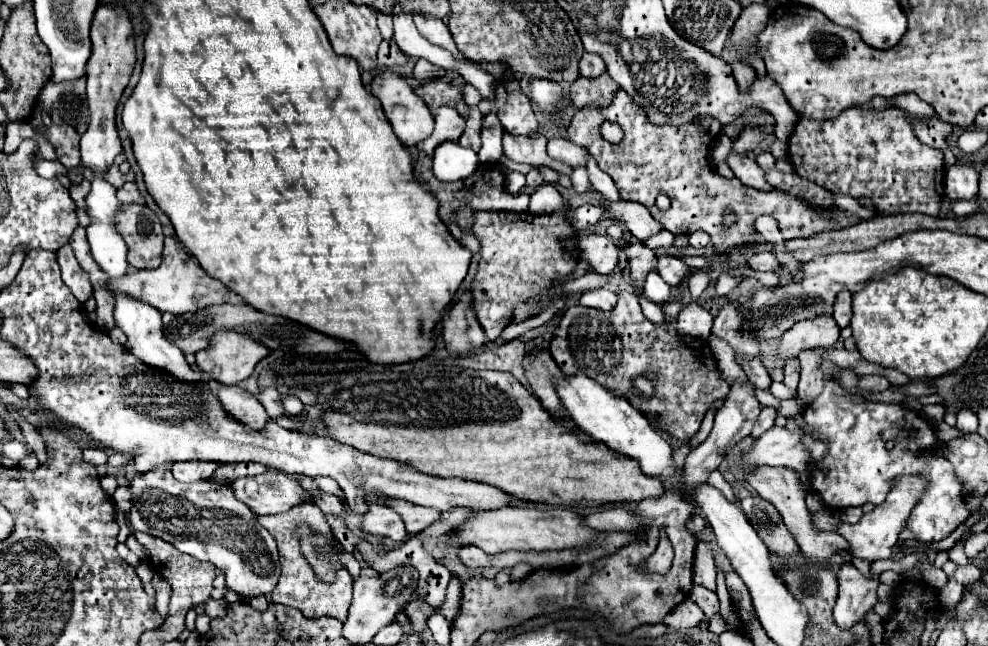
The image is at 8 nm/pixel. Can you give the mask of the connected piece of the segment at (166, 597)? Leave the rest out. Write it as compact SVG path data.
M159 574L154 575L151 584L156 591L156 609L166 619L171 596L171 586Z

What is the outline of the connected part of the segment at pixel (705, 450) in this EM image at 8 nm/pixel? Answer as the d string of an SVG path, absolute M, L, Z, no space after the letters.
M750 382L748 384L734 384L730 388L730 394L726 396L724 406L716 412L714 428L712 428L710 436L702 444L692 448L692 452L688 454L686 464L684 464L686 478L690 478L690 482L706 482L708 472L712 472L720 466L726 450L750 434L750 426L754 426L754 418L758 418L758 414L760 414L760 404L754 398L754 386L750 386Z

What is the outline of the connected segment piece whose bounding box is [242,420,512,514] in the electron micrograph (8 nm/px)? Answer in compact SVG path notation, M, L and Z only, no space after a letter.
M274 420L266 424L262 432L246 430L246 446L242 446L242 458L250 458L250 462L262 462L268 468L276 468L286 474L304 474L304 476L330 476L338 482L338 486L346 492L346 504L352 512L364 514L366 502L364 496L372 490L382 492L384 496L406 500L420 506L430 506L440 512L446 512L454 506L468 506L474 510L484 508L500 508L512 502L510 494L492 488L488 484L474 484L460 478L436 478L430 474L420 474L414 466L402 464L396 460L386 460L378 456L370 456L366 452L354 450L346 444L336 442L326 434L308 434L298 430L286 430L278 426Z

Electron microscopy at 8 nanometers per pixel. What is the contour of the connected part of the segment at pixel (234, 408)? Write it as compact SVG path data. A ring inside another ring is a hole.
M220 384L218 398L230 416L244 422L252 430L262 430L262 426L270 420L258 398L254 398L248 390L244 390L238 384L236 386Z

